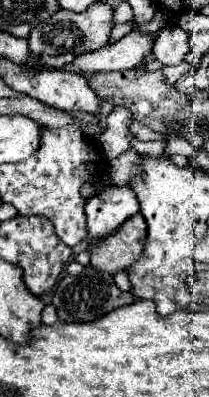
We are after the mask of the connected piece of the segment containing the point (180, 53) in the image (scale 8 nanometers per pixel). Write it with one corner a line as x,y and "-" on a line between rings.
164,26
154,40
154,56
162,64
180,64
188,54
188,34
182,26

